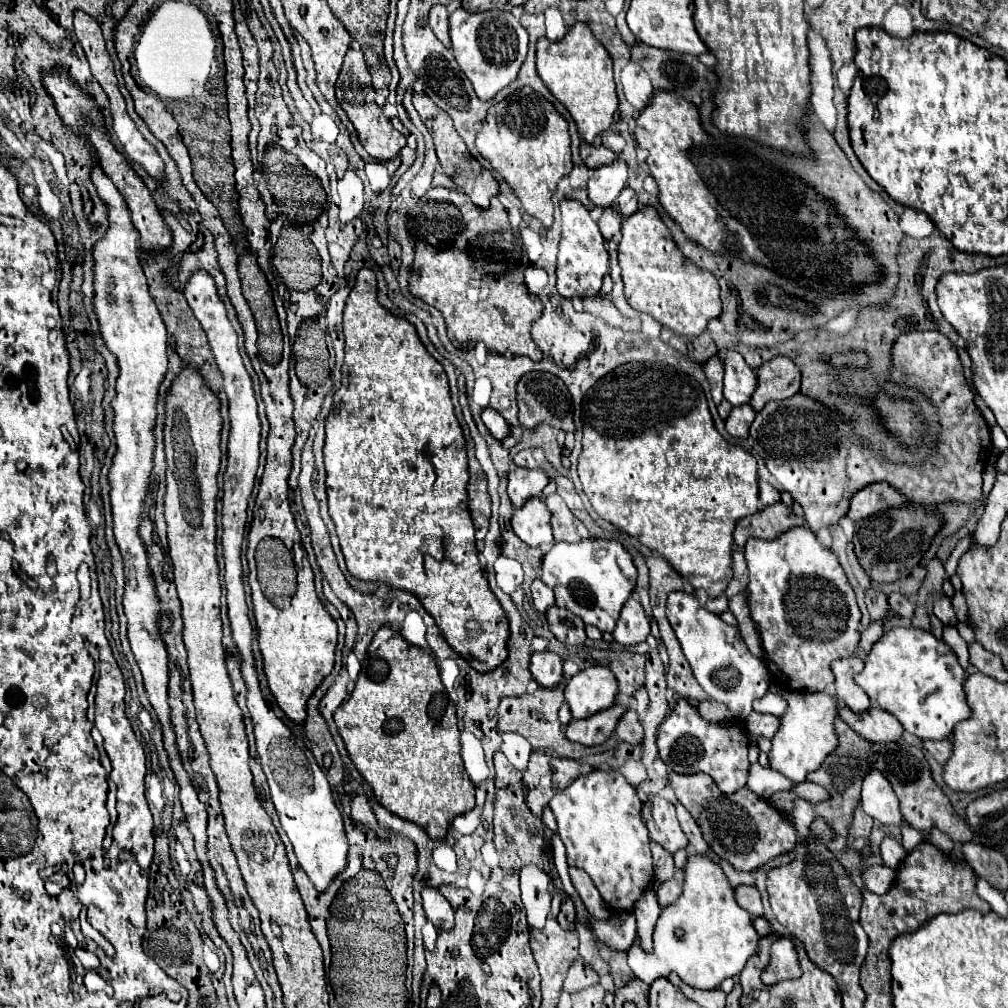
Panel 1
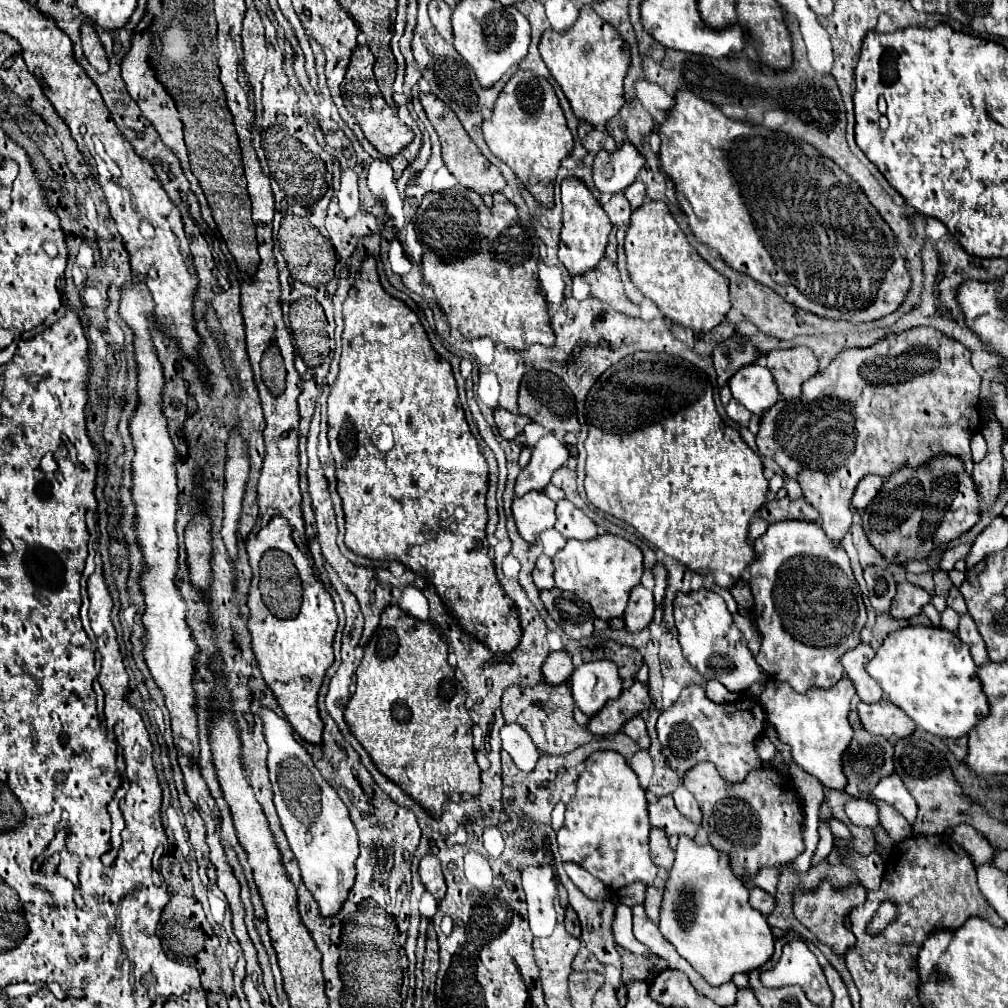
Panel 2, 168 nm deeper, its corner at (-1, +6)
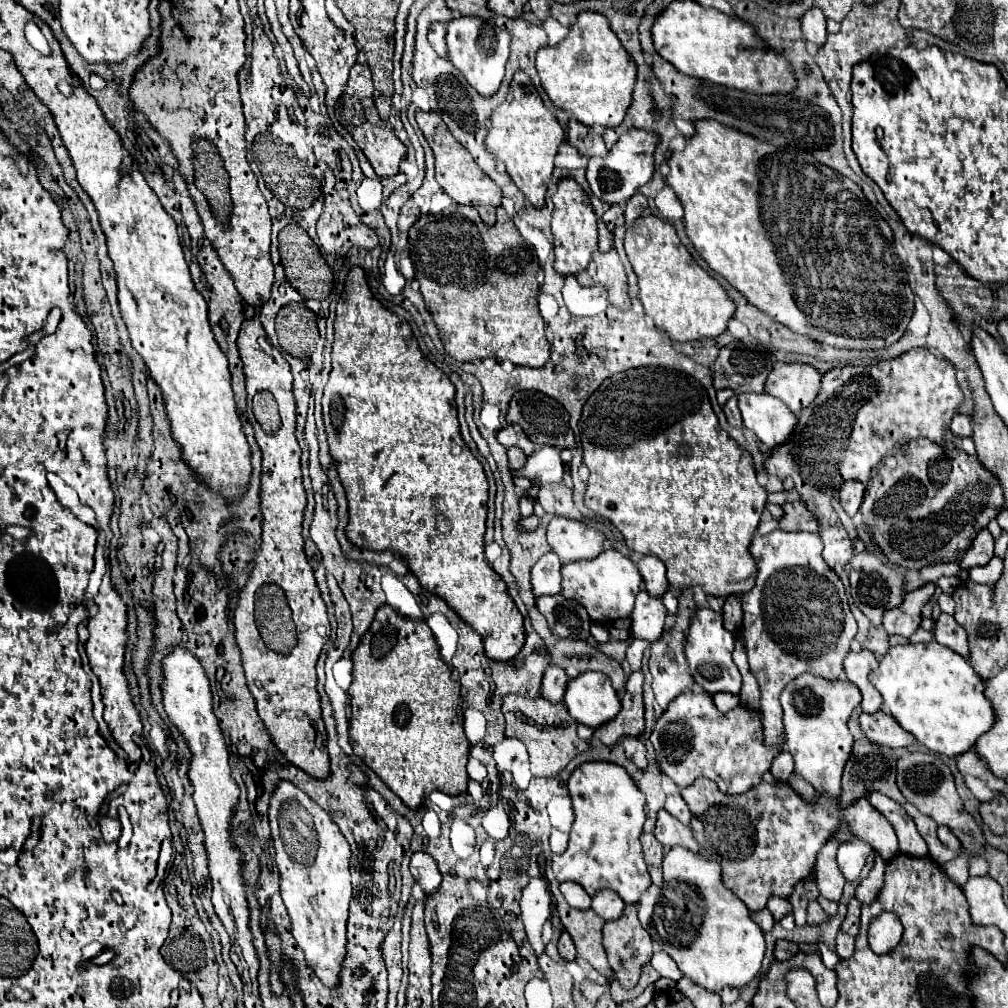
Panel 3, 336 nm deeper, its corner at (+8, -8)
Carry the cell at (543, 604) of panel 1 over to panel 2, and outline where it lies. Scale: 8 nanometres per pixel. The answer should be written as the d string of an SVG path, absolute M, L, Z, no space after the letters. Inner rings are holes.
M540 555L536 561L536 567L532 571L536 587L542 589L554 589L554 567L552 567L552 557Z

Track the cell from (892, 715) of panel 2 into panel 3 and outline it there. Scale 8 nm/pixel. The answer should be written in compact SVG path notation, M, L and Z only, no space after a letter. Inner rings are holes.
M883 709L867 715L863 713L859 717L859 725L863 729L863 733L867 735L867 739L871 739L871 743L879 743L879 745L887 745L891 749L899 749L899 747L907 747L911 743L915 743L915 737L907 731L903 731L899 727L899 723L895 723L895 719L885 713Z

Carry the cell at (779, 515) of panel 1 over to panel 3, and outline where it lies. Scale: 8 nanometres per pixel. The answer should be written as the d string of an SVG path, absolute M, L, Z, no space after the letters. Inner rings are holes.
M795 497L795 499L787 501L785 505L789 505L789 519L781 521L783 531L809 531L809 533L819 531L817 519L807 511L807 507L801 499Z

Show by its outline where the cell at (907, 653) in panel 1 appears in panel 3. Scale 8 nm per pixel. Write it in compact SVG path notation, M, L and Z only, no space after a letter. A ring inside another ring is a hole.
M937 641L931 643L919 643L919 645L895 645L887 651L887 655L881 659L879 667L871 671L869 681L875 689L881 691L883 697L883 709L893 715L893 719L911 735L915 735L917 741L921 741L925 747L929 747L935 753L957 757L965 751L969 751L975 741L995 723L995 713L991 703L983 695L983 681L973 671L969 661L965 661L959 653L939 645Z

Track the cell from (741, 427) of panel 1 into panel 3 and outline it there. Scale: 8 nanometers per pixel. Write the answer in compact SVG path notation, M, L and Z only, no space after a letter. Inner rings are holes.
M731 397L731 399L725 403L723 411L725 411L725 417L727 417L727 421L729 421L731 427L737 427L737 429L743 427L743 423L741 423L741 413L739 413L739 409L737 409L737 397Z

